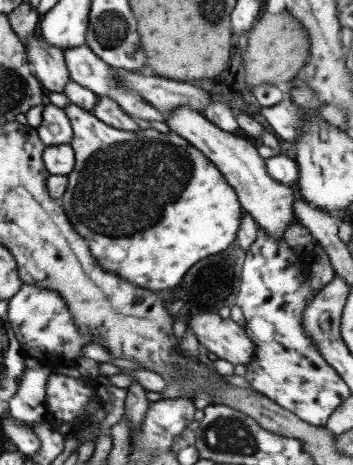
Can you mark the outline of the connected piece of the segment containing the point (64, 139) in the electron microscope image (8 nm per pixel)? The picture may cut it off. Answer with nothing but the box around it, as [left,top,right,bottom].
[35,103,73,147]

